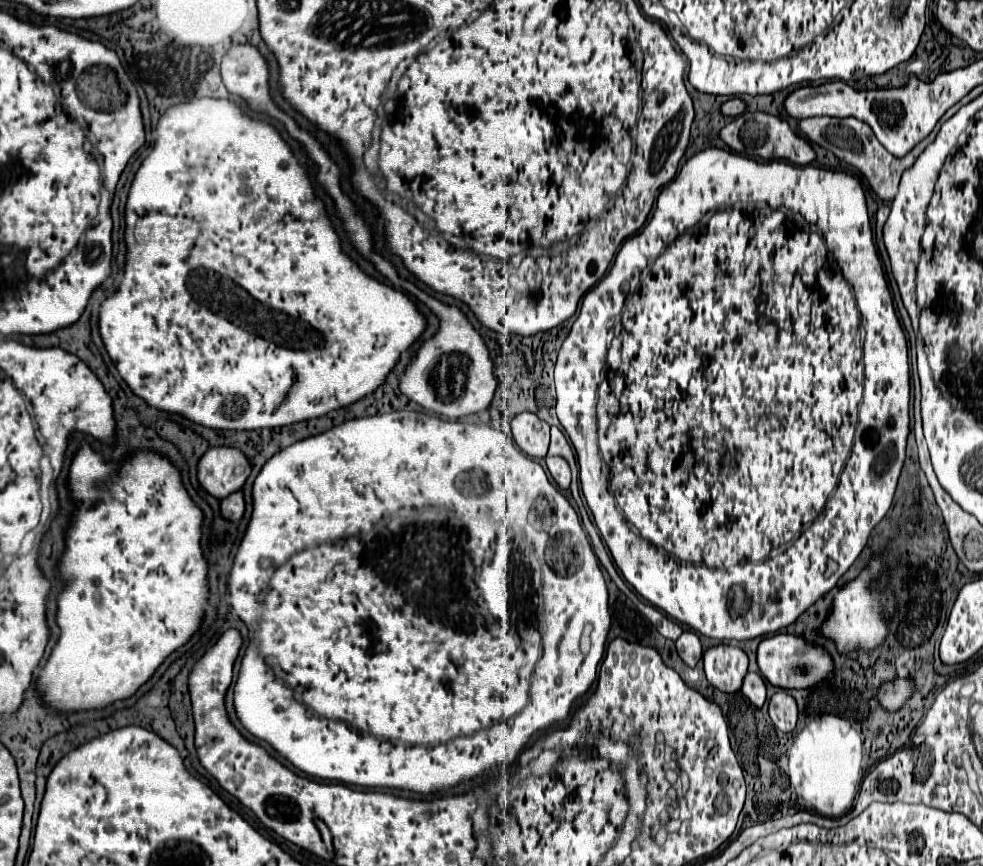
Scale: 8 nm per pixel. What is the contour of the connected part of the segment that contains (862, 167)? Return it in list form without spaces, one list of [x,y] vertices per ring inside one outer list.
[[[815,116],[815,118],[805,118],[799,120],[799,130],[801,134],[813,142],[819,144],[821,148],[833,152],[837,158],[845,160],[847,164],[855,166],[869,182],[869,186],[873,188],[873,192],[885,200],[891,202],[893,196],[897,194],[897,186],[899,186],[901,174],[913,166],[913,162],[917,160],[917,156],[925,150],[925,146],[929,144],[927,140],[921,142],[921,150],[915,150],[913,154],[907,154],[905,158],[895,158],[891,156],[875,138],[875,134],[871,134],[871,128],[855,118],[829,118],[829,116]]]

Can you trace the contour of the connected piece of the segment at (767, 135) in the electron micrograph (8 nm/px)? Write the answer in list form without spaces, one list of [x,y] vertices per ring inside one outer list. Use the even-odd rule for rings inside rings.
[[[743,112],[739,114],[739,118],[735,118],[731,124],[727,124],[721,132],[719,138],[737,154],[741,156],[753,156],[753,158],[761,158],[765,162],[771,160],[787,160],[791,164],[809,164],[815,158],[813,148],[807,144],[805,138],[801,138],[799,134],[795,134],[789,124],[777,116],[765,114],[765,112]]]

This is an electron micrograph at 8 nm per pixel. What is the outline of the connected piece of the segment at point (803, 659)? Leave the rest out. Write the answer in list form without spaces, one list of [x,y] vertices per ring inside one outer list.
[[[775,634],[763,638],[757,648],[757,666],[759,672],[779,688],[809,688],[815,682],[833,676],[833,660],[827,656],[827,652],[813,644],[805,644],[805,640],[793,634]]]

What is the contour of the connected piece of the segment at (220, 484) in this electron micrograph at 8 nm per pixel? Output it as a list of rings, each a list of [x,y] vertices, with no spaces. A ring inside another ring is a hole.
[[[209,448],[197,464],[201,488],[217,500],[241,490],[249,474],[249,460],[235,448]]]

